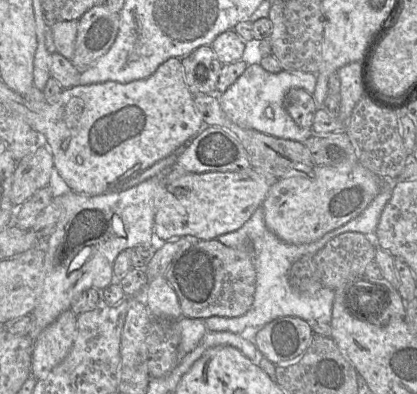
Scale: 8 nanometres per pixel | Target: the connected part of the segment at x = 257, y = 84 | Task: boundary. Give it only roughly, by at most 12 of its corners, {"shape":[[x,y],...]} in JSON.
{"shape":[[248,65],[217,95],[240,127],[304,143],[284,108],[292,88],[313,94],[314,73]]}

